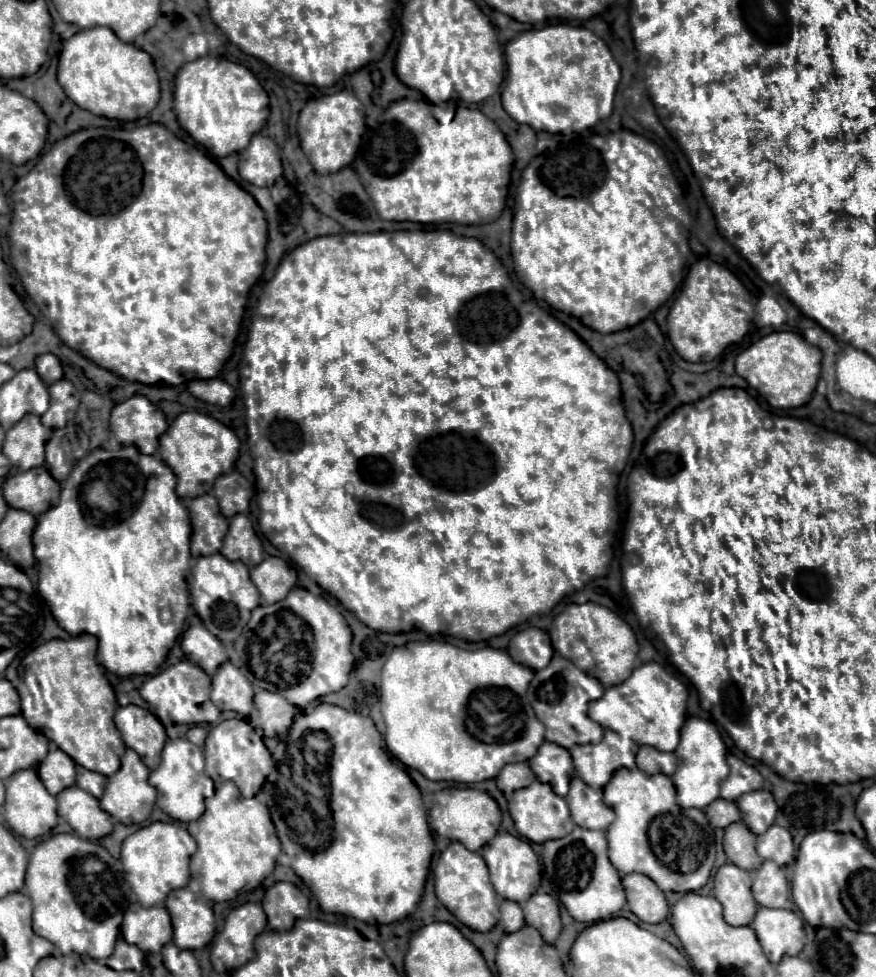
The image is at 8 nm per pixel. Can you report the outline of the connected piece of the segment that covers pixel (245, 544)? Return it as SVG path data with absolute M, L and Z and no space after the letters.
M235 515L229 521L229 531L223 539L221 553L231 561L243 561L247 567L253 567L263 559L261 541L245 515Z

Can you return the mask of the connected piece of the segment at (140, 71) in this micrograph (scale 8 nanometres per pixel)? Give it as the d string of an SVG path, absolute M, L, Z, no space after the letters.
M109 27L79 31L63 43L57 81L73 103L107 119L135 121L159 101L159 77L151 57L135 45L119 41Z

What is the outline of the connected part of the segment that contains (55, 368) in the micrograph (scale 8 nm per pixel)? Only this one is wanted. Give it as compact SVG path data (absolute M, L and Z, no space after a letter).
M47 353L47 355L39 355L35 359L35 371L39 373L39 377L43 379L43 383L51 385L55 381L59 381L63 377L63 369L61 369L61 363L55 355Z

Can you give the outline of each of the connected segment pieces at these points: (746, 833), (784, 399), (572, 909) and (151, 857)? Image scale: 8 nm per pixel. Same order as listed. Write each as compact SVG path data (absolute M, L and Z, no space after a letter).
M743 821L731 823L725 829L723 849L727 853L727 859L745 871L755 871L763 863L763 859L759 859L755 851L755 835Z
M771 333L747 347L735 361L737 373L759 391L759 395L777 409L793 409L809 403L821 373L821 349L807 343L801 333Z
M575 827L567 837L543 843L543 867L545 877L555 885L559 901L569 915L581 923L593 923L609 919L625 905L625 891L621 877L607 857L605 831L591 831Z
M151 823L123 841L121 863L125 867L127 883L143 907L153 907L167 897L175 887L185 887L189 881L189 859L195 851L195 839L187 829L173 823Z

